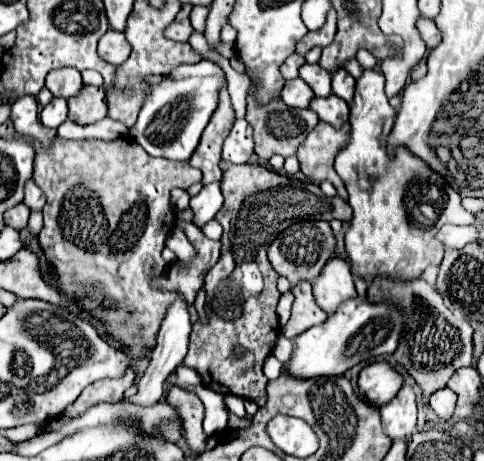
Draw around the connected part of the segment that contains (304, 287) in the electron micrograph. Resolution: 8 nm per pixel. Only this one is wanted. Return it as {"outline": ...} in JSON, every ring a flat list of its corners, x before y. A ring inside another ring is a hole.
{"outline":[[308,280,296,284,292,290,294,294,294,304,292,304,292,316,286,322,286,326,282,328,282,334,292,340,296,336,300,336,304,330,312,328,314,324,320,324,326,320,326,312,314,302,312,296,312,284]]}

